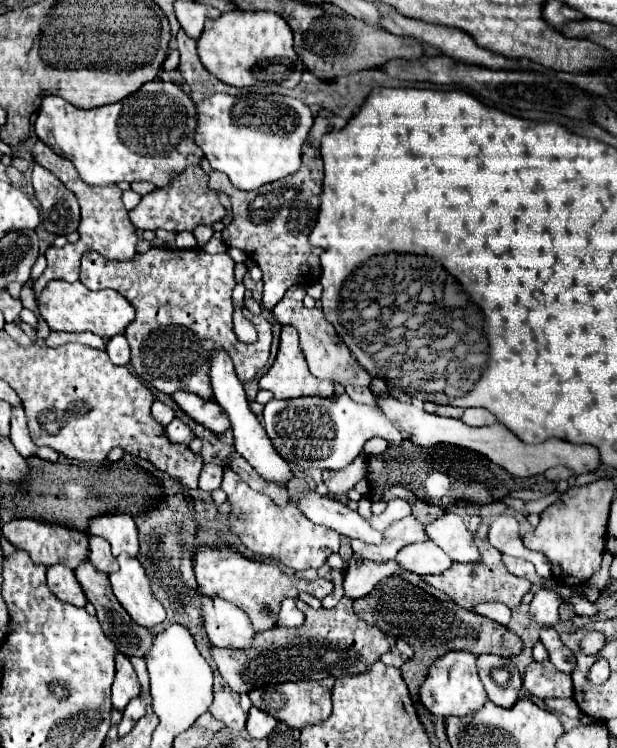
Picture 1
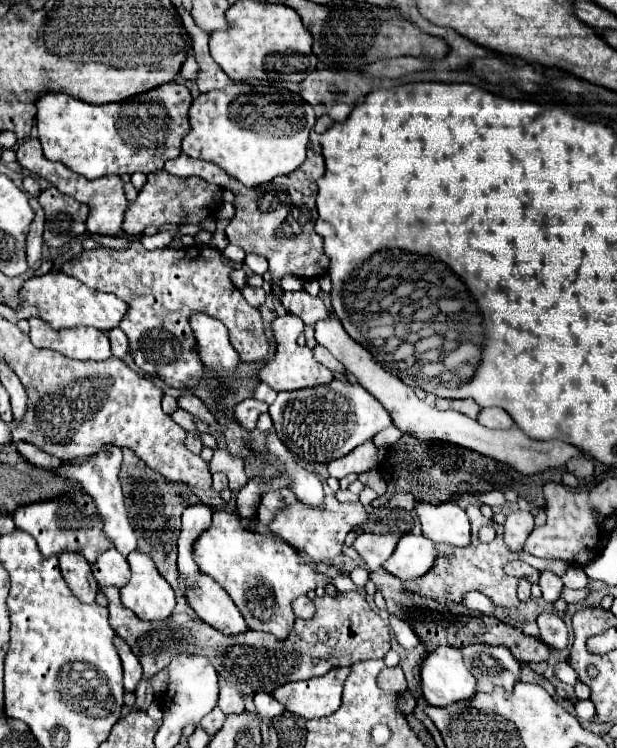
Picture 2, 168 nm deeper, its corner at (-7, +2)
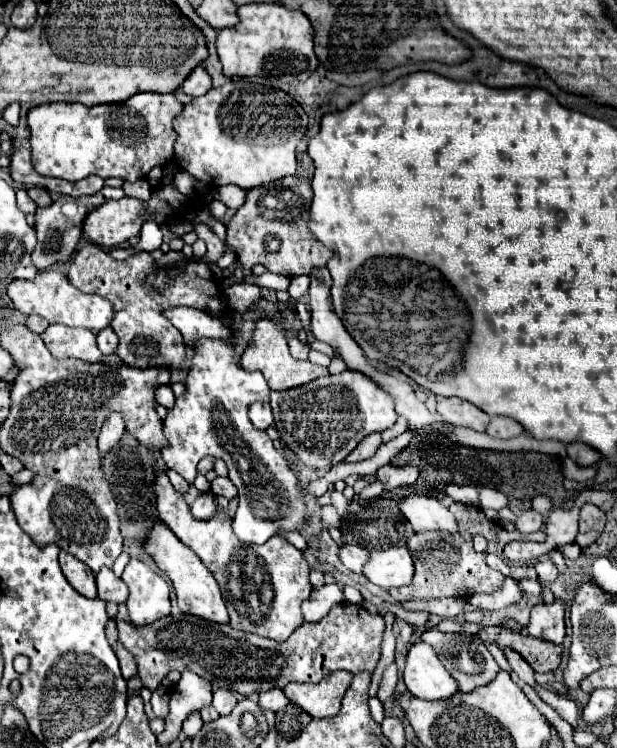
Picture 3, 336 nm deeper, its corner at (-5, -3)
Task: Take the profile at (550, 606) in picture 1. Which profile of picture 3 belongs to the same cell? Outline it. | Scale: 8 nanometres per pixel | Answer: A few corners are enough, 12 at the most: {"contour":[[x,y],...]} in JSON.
{"contour":[[549,560],[537,562],[539,582],[549,586],[557,580],[557,568]]}

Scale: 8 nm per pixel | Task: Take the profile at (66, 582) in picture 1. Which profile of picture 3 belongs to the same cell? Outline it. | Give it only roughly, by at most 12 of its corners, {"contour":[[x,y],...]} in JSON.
{"contour":[[59,552],[67,582],[85,598],[97,598],[95,574],[75,556]]}

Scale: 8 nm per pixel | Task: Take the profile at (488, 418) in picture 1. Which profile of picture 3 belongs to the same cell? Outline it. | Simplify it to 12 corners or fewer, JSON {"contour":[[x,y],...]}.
{"contour":[[493,416],[487,434],[513,438],[525,430],[513,418]]}

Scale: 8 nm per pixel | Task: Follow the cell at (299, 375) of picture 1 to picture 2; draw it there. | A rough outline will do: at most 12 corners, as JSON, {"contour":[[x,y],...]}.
{"contour":[[303,321],[271,323],[275,355],[257,373],[275,391],[331,383],[333,371],[299,347]]}

